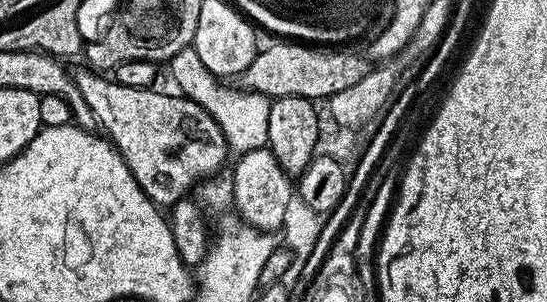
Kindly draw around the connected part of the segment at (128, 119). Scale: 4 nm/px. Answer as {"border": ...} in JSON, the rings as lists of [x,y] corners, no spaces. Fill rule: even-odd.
{"border":[[[90,67],[82,68],[77,71],[75,69],[73,73],[82,98],[92,108],[102,132],[125,159],[129,171],[133,171],[133,179],[137,179],[141,191],[149,195],[153,204],[170,207],[178,200],[186,198],[204,179],[222,170],[219,168],[226,163],[227,157],[229,158],[227,140],[221,127],[215,122],[213,115],[205,111],[205,107],[190,101],[186,95],[174,97],[171,93],[158,93],[158,88],[155,87],[150,89],[129,87]]]}

